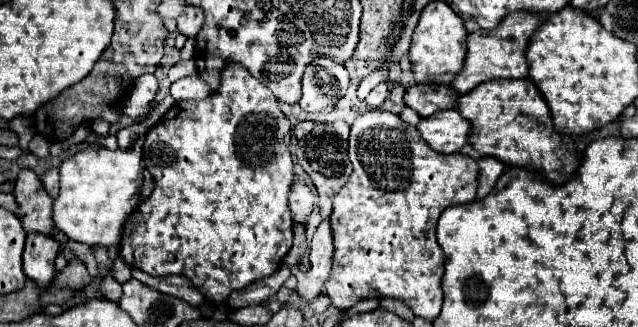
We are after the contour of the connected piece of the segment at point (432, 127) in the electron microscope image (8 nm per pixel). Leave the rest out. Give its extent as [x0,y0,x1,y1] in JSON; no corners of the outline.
[417,110,469,154]

